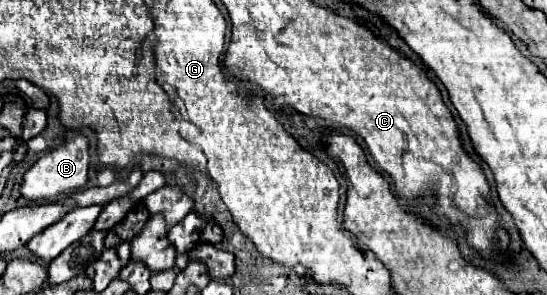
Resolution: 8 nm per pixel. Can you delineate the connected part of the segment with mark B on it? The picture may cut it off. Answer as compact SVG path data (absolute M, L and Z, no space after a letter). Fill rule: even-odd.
M79 134L79 136L63 142L61 146L49 150L49 154L41 156L25 172L25 178L21 184L21 194L27 200L47 200L47 198L53 198L55 194L83 188L87 182L87 172L89 172L89 138Z

